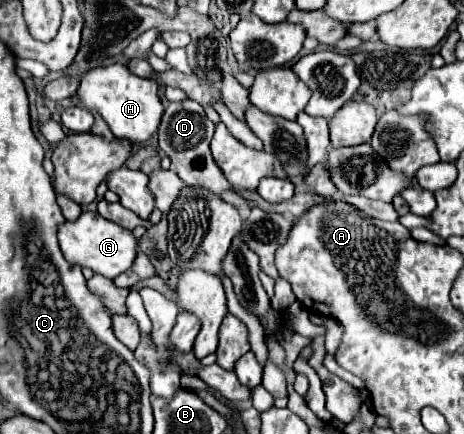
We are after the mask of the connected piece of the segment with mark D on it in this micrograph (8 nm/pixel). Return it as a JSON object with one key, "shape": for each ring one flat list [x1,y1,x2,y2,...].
{"shape":[[194,100,184,102,170,102,164,110,160,132,158,132,158,148,166,152,166,156,172,160,172,166,176,166,178,176,188,186,202,186,212,190,214,194,220,194,222,190,232,190,226,182,222,170,216,166,212,154,210,154,210,140,214,134,214,124,206,118,204,108]]}

